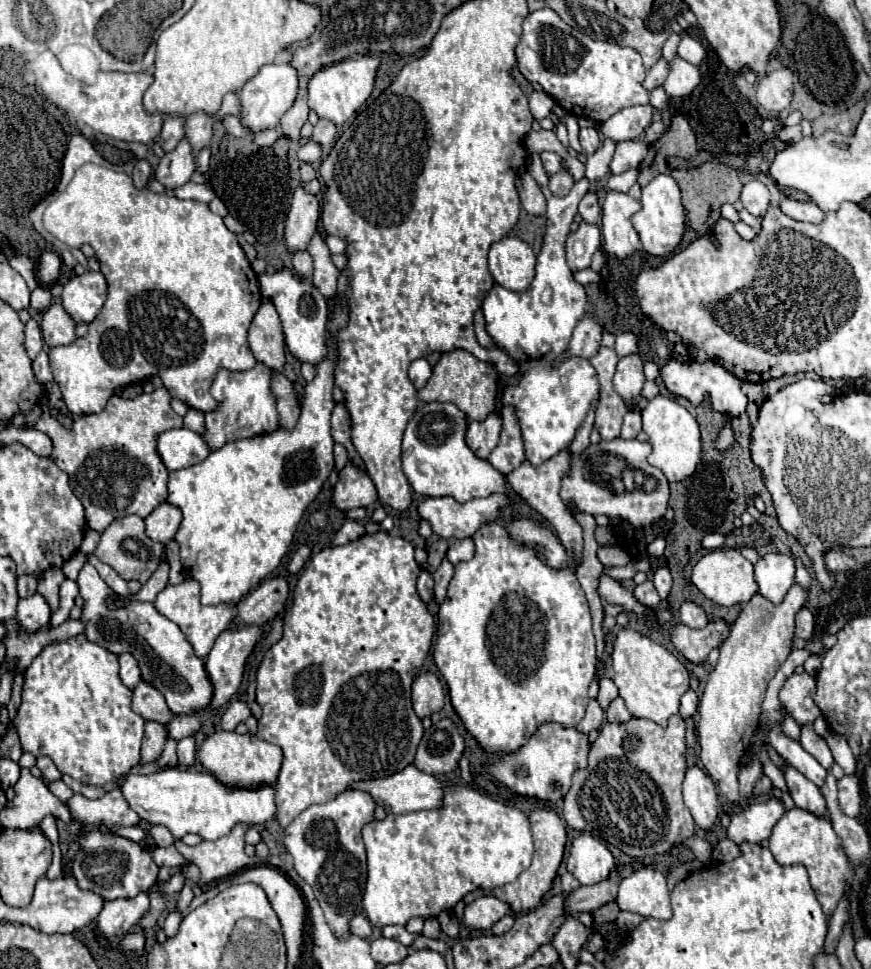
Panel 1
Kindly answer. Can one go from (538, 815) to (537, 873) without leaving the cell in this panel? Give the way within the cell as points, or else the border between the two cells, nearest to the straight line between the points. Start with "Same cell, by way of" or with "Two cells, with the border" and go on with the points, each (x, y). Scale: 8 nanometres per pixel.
Same cell, by way of (555, 849)

